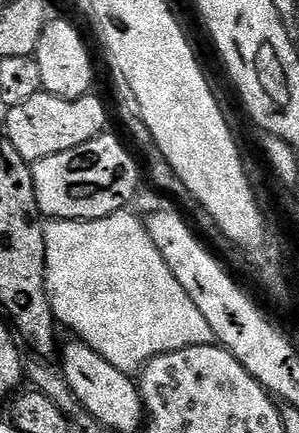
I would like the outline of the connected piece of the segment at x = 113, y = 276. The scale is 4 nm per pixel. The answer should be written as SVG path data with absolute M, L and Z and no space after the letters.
M129 209L117 211L114 215L108 215L102 219L51 219L44 224L45 288L47 289L47 297L51 301L53 316L57 318L58 324L62 328L64 326L70 327L77 334L74 336L80 342L85 343L91 349L95 349L95 353L99 353L99 357L111 361L111 365L115 365L115 369L119 369L127 376L140 372L141 368L157 355L171 353L175 349L207 345L214 342L211 325L207 325L207 320L204 319L203 313L199 313L195 301L191 301L191 297L187 297L187 289L183 289L183 285L179 285L179 281L175 281L175 273L171 273L171 269L167 265L167 261L163 261L155 241L151 241L148 226L143 222L143 219L140 219L137 215L132 215L131 212L132 210Z

